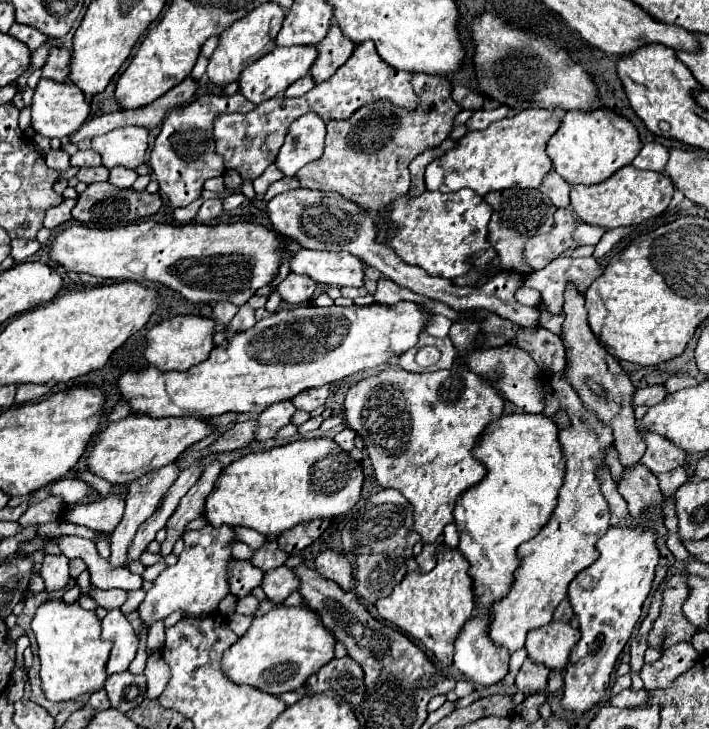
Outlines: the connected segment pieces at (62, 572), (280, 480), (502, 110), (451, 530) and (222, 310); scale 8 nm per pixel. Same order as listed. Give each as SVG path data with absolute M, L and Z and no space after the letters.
M45 554L43 566L41 566L41 576L45 580L47 590L63 588L69 580L69 558L63 554L59 554L59 556Z
M295 440L273 450L247 454L223 468L205 502L205 516L213 526L245 526L267 538L277 538L301 522L347 514L357 504L361 486L359 462L341 450L335 440Z
M503 104L497 106L495 110L477 110L477 112L473 112L473 116L467 120L465 126L467 126L467 130L483 130L483 128L487 128L491 122L505 118L507 112L509 112L509 108L503 106Z
M455 523L448 524L443 531L444 543L450 548L456 548L459 544L459 532Z
M219 302L213 308L213 318L215 318L215 322L231 322L231 318L237 314L237 310L239 308L229 302Z

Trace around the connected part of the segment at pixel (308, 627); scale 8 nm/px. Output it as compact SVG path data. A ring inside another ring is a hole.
M275 606L261 618L253 618L249 630L225 650L221 670L235 684L247 684L267 694L279 696L283 692L299 690L309 676L333 658L335 638L321 626L317 614L305 606Z

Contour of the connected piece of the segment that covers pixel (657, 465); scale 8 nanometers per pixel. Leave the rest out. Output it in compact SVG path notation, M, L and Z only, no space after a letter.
M641 432L641 436L647 444L641 464L647 466L653 474L661 474L685 464L685 456L687 456L685 450L673 446L669 440L665 440L655 432Z

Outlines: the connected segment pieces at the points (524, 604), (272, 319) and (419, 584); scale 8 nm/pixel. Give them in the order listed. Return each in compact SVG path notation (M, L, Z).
M563 372L543 376L545 390L545 416L553 416L559 408L567 410L573 426L569 430L561 430L561 448L565 460L565 476L563 486L559 490L557 508L553 510L549 522L541 528L541 532L529 542L521 544L517 550L519 568L513 572L513 584L501 600L491 604L489 614L489 640L495 646L507 648L509 652L517 652L525 644L525 636L529 630L543 628L551 622L553 610L567 596L569 582L587 566L597 560L595 542L609 528L609 508L599 490L599 482L595 476L595 468L603 464L603 450L613 442L609 426L599 422L589 410L585 410L577 392L563 378Z
M397 302L393 306L387 306L387 304L371 304L371 306L347 306L347 308L341 308L341 306L329 306L329 308L319 308L319 306L297 306L293 310L279 310L271 316L265 316L263 320L259 320L251 330L245 330L245 332L239 332L231 338L227 338L221 346L215 346L211 350L211 356L189 368L187 372L159 372L157 368L147 368L143 372L125 372L121 378L119 378L119 390L123 394L123 398L131 404L133 412L147 412L151 416L197 416L197 418L213 418L213 416L221 416L225 412L251 412L251 414L259 414L261 410L265 410L269 404L273 402L283 402L283 400L291 400L295 394L299 394L301 390L307 390L307 388L315 388L315 386L323 386L323 384L331 384L331 382L337 382L345 376L351 376L355 372L361 372L361 370L369 370L369 368L377 368L381 364L387 364L391 358L399 358L401 354L405 354L409 348L413 348L417 344L417 338L419 334L431 324L431 318L433 314L431 312L425 312L425 306L421 304L415 304L415 302Z
M439 552L437 566L429 574L411 572L407 574L387 598L381 598L377 612L383 620L395 624L403 632L419 640L441 666L453 664L453 642L459 636L465 622L473 616L473 578L469 576L469 562L461 552Z

